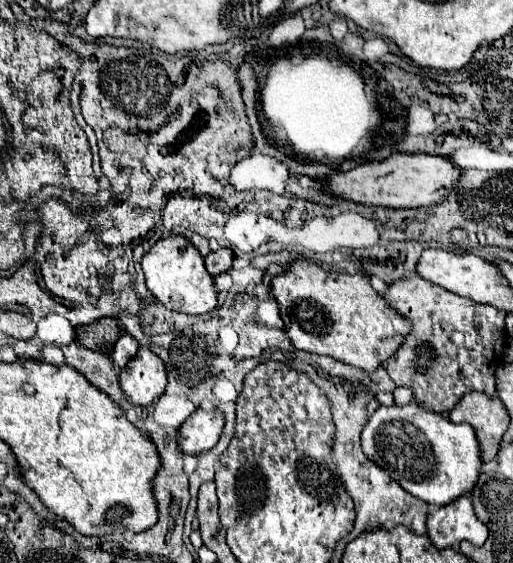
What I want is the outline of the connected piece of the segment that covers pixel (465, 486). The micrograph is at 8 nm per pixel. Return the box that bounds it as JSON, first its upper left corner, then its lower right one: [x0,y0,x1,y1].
[362,404,484,506]

